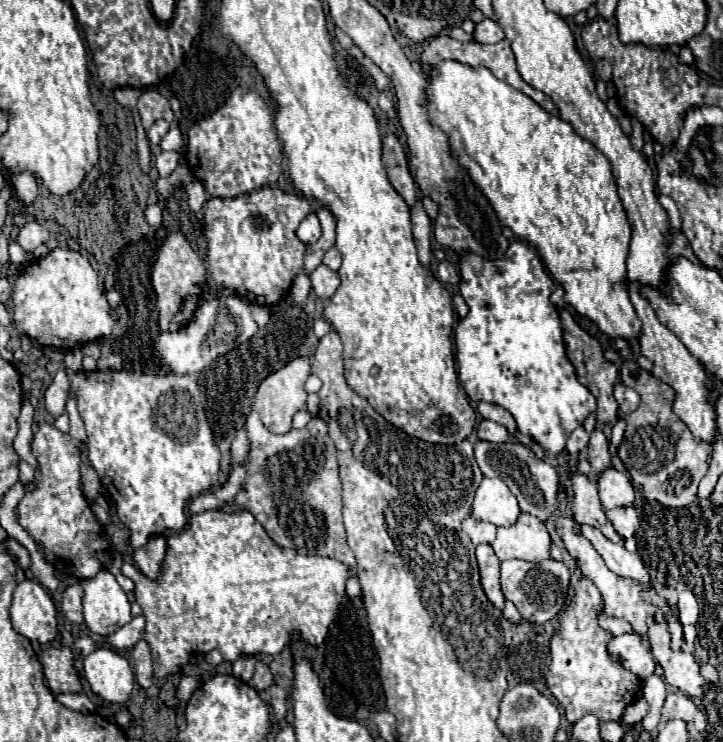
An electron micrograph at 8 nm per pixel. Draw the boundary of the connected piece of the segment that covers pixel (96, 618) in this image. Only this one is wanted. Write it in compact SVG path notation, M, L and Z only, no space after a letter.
M107 569L99 571L93 579L81 581L81 585L83 585L83 591L85 591L85 595L83 595L83 617L85 617L87 627L93 633L99 633L99 635L107 637L107 635L119 631L123 625L127 625L133 619L127 595L123 593L119 583L115 581L115 577Z

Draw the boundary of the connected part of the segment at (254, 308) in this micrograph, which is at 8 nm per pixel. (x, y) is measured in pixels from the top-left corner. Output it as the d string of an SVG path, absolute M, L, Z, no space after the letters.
M251 305L251 317L259 325L259 329L265 329L269 323L269 309L263 305Z

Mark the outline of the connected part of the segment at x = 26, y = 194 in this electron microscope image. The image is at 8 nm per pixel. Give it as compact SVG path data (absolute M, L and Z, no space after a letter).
M21 171L21 173L15 175L15 179L13 179L13 189L15 189L15 193L17 193L25 203L33 203L35 197L39 195L35 177L33 177L29 171Z

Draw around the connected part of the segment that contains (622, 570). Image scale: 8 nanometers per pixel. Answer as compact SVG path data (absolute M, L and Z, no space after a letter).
M581 525L581 533L593 543L593 547L597 549L597 553L603 557L605 565L619 577L627 577L637 581L643 589L653 587L653 579L649 575L649 571L645 569L643 561L639 555L629 553L623 545L611 543L609 539L605 539L605 535L601 535L601 531L589 527L589 525Z

